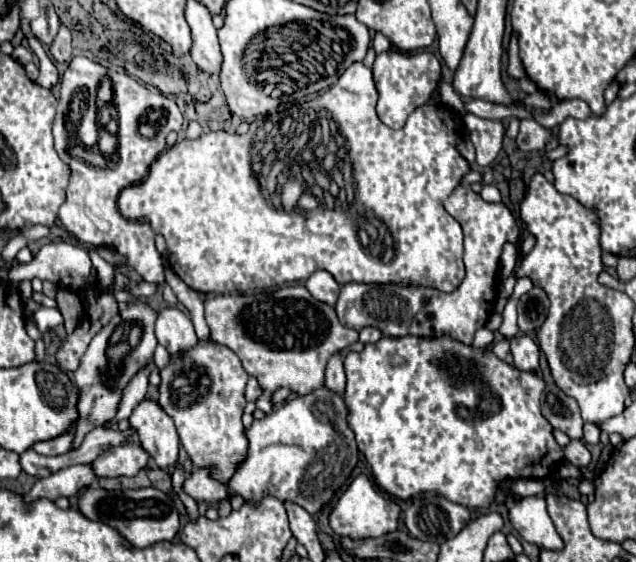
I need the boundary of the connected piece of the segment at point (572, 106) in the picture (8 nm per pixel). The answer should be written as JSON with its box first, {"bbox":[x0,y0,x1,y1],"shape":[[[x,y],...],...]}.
{"bbox":[516,99,592,127],"shape":[[[566,99],[566,101],[560,101],[556,107],[550,109],[548,115],[534,115],[534,113],[528,113],[526,109],[518,109],[516,111],[516,117],[518,119],[534,117],[540,125],[546,125],[546,127],[558,127],[566,117],[588,119],[590,115],[592,115],[592,111],[590,111],[588,103],[582,101],[582,99]]]}

